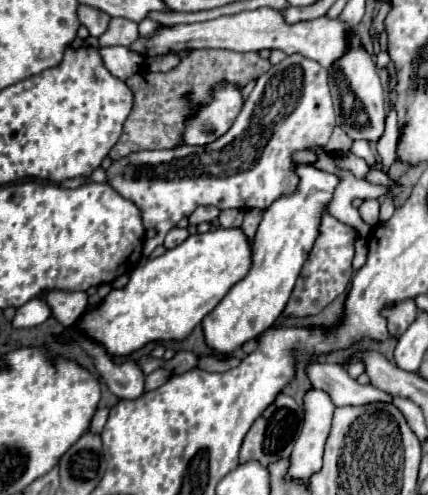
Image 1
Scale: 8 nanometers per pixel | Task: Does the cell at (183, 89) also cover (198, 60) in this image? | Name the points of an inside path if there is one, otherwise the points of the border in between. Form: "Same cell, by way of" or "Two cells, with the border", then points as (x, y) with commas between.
Same cell, by way of (191, 74)

